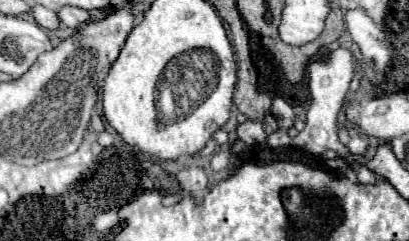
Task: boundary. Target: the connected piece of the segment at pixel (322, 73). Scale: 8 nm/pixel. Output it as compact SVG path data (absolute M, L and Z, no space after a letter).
M337 48L329 54L329 60L315 60L309 64L309 90L311 90L311 96L313 96L313 102L311 102L311 108L307 112L307 122L305 122L305 130L299 132L299 136L291 138L288 133L281 130L268 135L267 143L273 148L283 146L297 146L297 148L303 148L315 156L321 156L323 152L327 150L333 150L337 156L345 158L353 170L355 170L355 176L361 184L377 184L377 176L373 172L369 172L365 166L357 166L353 160L351 160L351 152L347 146L343 146L337 138L337 114L341 112L341 106L343 106L343 100L349 92L349 82L353 78L353 58L351 58L351 52L345 50L345 48Z

